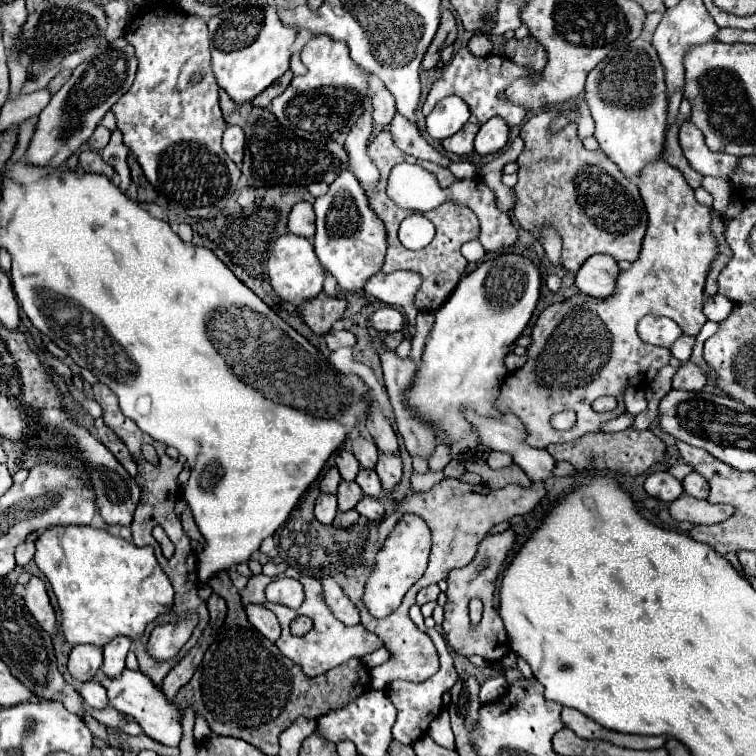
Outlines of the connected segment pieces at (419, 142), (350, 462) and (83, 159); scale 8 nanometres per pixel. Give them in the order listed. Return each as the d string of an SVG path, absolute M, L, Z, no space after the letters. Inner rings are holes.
M399 112L395 114L395 118L391 120L391 126L387 126L387 130L391 132L395 146L399 146L403 152L407 152L415 158L421 158L421 160L441 164L441 166L449 164L449 160L445 156L441 156L433 146L429 146L425 142L425 138L419 134L417 126L407 122Z
M347 448L337 450L337 454L335 454L335 466L339 468L343 480L355 480L357 472L359 472L359 462L353 456L353 452L347 450Z
M83 150L79 154L79 164L85 172L95 172L95 174L103 174L107 178L113 178L113 168L107 166L107 162L103 162L101 154L95 150Z

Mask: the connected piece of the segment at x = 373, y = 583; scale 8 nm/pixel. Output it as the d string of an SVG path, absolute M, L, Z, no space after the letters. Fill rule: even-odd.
M405 514L387 536L383 548L377 552L375 566L367 578L363 590L363 604L371 616L385 618L401 604L405 592L423 576L427 568L429 548L431 548L431 534L427 524L415 514Z

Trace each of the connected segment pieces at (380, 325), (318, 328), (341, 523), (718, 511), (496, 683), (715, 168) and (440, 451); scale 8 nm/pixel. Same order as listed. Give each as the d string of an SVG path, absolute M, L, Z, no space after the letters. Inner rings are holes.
M381 306L369 316L369 322L371 322L371 328L375 328L377 332L397 332L403 328L405 318L399 310L391 306Z
M321 292L319 296L299 304L297 314L317 336L321 336L321 334L327 334L331 326L343 318L345 308L347 308L347 302L343 298L333 298Z
M347 510L347 512L337 512L333 526L337 526L337 528L349 528L349 526L353 526L353 524L357 522L357 518L359 518L359 514L357 514L355 510Z
M689 494L679 496L669 504L669 512L675 520L687 520L693 524L719 524L735 512L733 506L727 504L711 504L707 500L691 498Z
M487 680L487 682L481 686L479 700L481 700L481 704L495 702L495 700L503 698L503 694L507 694L507 682L505 682L505 680Z
M681 126L679 128L679 144L681 150L691 164L693 170L697 170L703 176L715 176L729 180L735 166L739 166L737 160L729 160L727 154L715 154L705 146L703 134L695 126Z
M437 444L435 454L431 454L431 458L429 458L429 468L431 470L443 470L449 460L451 460L449 446L447 444Z

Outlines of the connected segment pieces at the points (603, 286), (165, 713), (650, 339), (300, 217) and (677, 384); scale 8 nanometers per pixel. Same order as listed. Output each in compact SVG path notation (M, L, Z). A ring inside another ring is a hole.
M597 254L585 260L577 270L575 284L577 288L595 298L609 298L615 292L615 282L619 276L619 266L609 254Z
M125 668L123 674L119 674L119 678L107 678L107 676L103 674L99 682L101 682L103 688L107 690L109 704L111 704L113 708L117 708L121 714L135 718L135 720L141 724L143 732L145 732L149 738L153 738L153 740L157 740L157 742L161 742L161 744L167 744L167 746L179 746L181 734L183 734L183 732L181 732L181 724L179 724L179 720L177 720L179 712L177 712L177 708L173 706L173 702L169 702L169 700L163 696L163 692L161 692L145 674L141 674L139 670L129 670L129 668Z
M659 316L641 318L641 322L637 324L637 332L643 342L661 346L661 348L671 348L673 342L679 340L683 334L681 328L673 320L659 318Z
M297 202L293 210L289 212L289 222L287 222L289 232L303 236L303 238L313 238L315 234L315 212L309 202Z
M691 360L685 362L673 376L673 388L675 390L685 390L685 392L699 392L705 384L707 384L707 376L705 372L693 364Z

